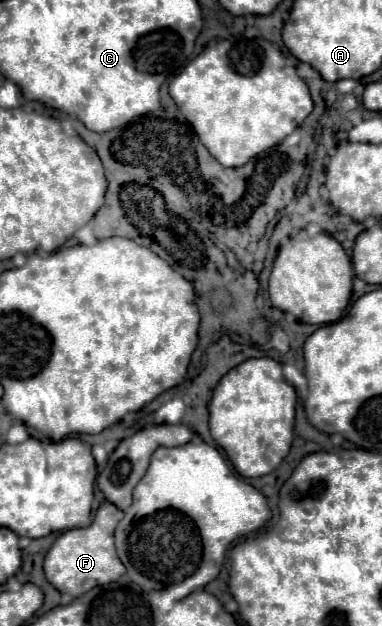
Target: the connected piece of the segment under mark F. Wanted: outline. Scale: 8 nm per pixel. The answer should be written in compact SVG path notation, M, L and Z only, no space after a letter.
M104 503L96 511L94 521L88 527L70 529L62 533L46 553L44 559L46 579L60 593L70 593L72 597L80 597L88 589L94 589L98 585L108 585L118 581L126 573L122 561L116 557L116 547L114 547L114 529L122 517L124 513L120 509L116 509L112 503Z

